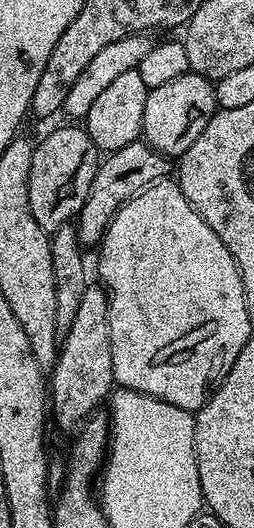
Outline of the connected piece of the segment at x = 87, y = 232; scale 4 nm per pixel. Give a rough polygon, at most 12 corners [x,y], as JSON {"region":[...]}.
{"region":[[141,139],[98,164],[75,218],[82,246],[100,246],[135,194],[170,176],[170,158]]}

